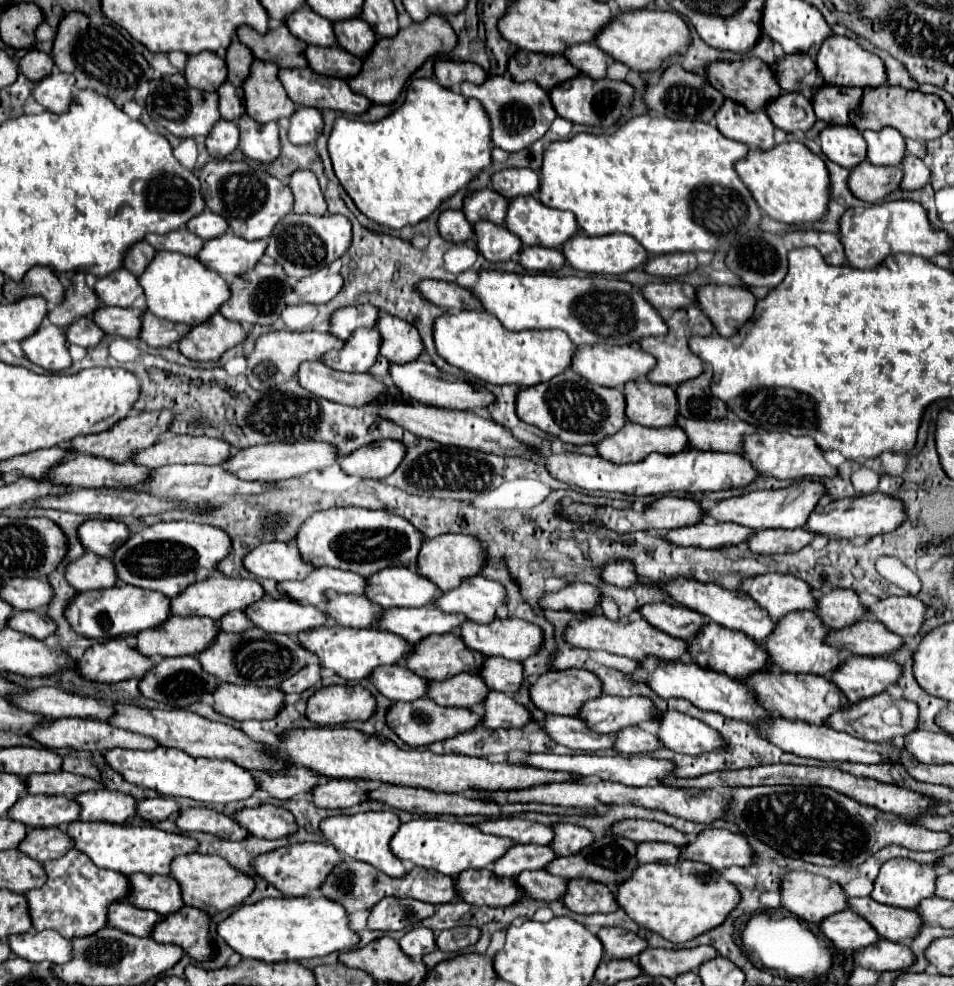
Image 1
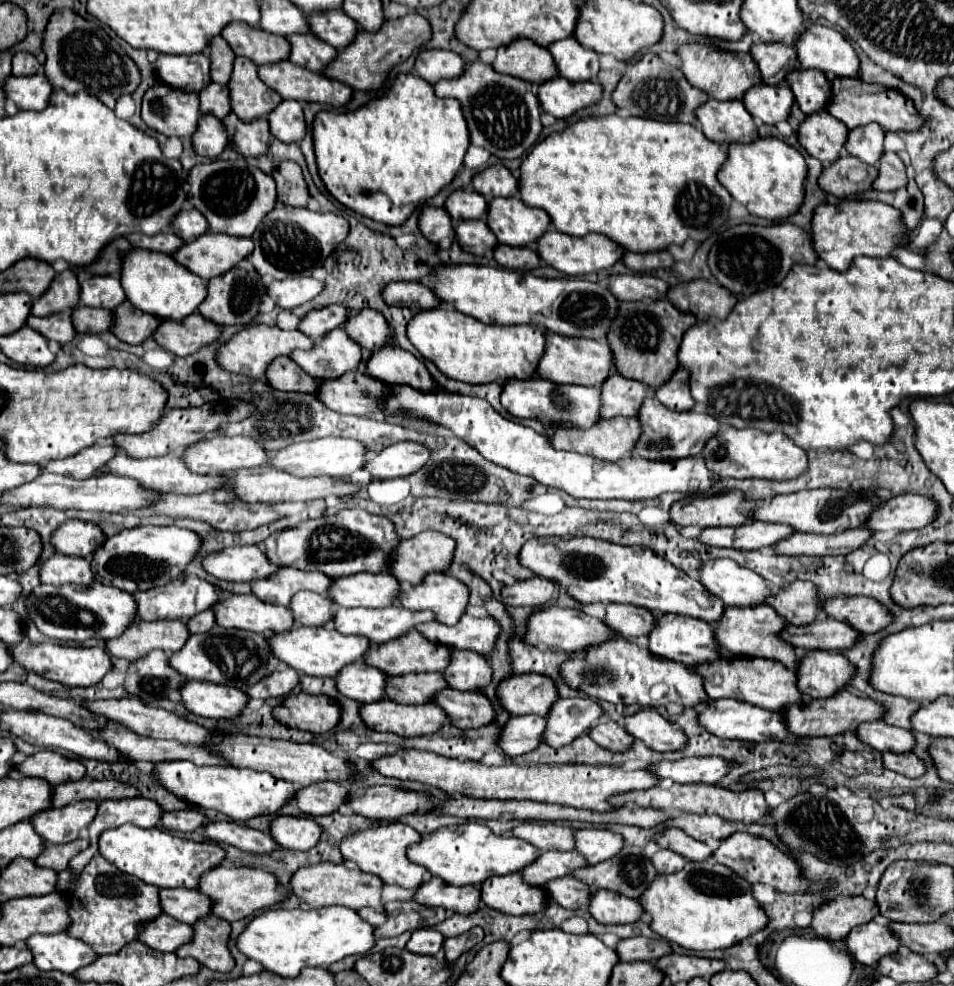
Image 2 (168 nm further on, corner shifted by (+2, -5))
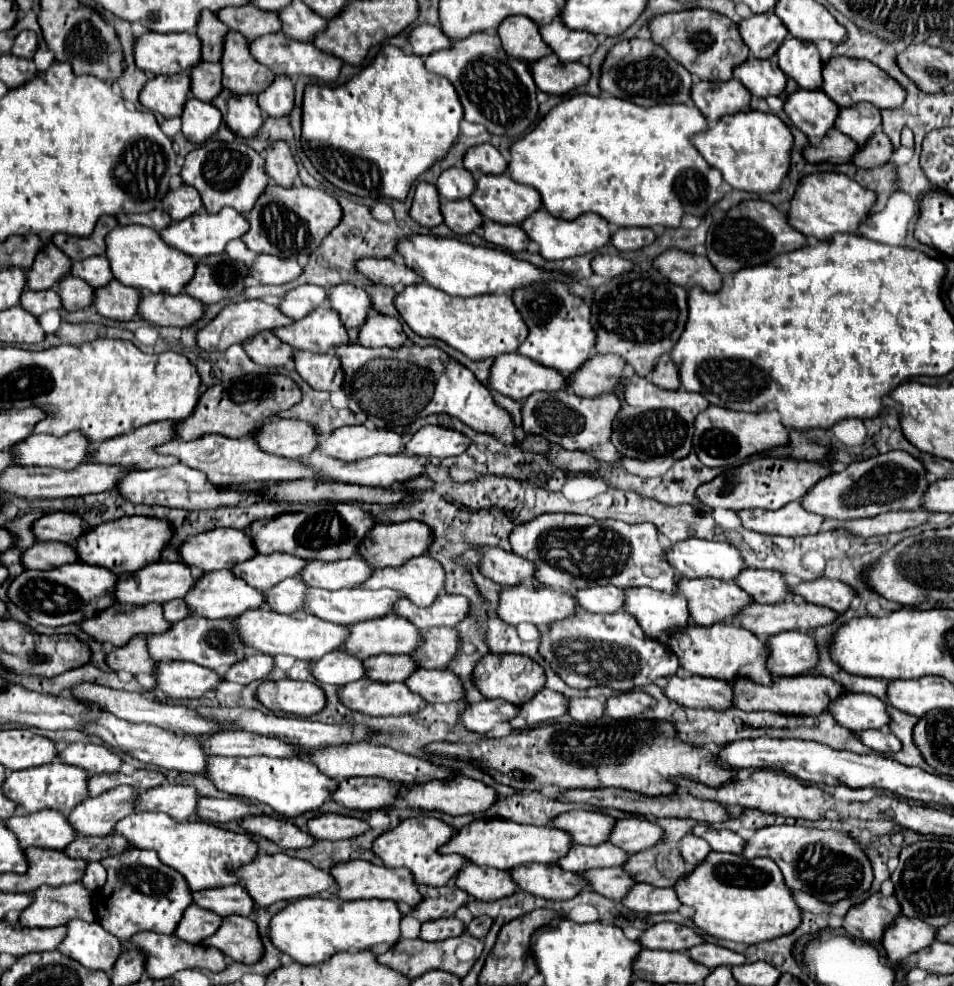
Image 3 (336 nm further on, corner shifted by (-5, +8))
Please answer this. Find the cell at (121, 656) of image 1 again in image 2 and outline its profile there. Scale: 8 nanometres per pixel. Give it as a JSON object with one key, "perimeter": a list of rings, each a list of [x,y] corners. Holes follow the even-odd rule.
{"perimeter":[[[28,639],[20,641],[16,645],[8,645],[8,647],[10,647],[10,653],[14,657],[14,663],[18,663],[20,667],[24,667],[26,671],[34,671],[36,675],[40,675],[40,677],[44,677],[48,681],[58,681],[58,683],[68,685],[68,687],[96,685],[96,683],[102,681],[102,677],[112,667],[110,655],[106,653],[106,649],[100,649],[100,647],[92,647],[92,649],[64,647],[64,645],[58,645],[58,643],[52,643],[52,641],[30,643]]]}

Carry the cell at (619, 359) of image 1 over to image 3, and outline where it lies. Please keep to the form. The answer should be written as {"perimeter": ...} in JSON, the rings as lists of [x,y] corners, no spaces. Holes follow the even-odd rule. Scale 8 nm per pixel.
{"perimeter":[[[531,284],[527,288],[515,290],[511,294],[517,310],[523,314],[529,336],[519,346],[519,352],[531,360],[537,360],[543,366],[555,368],[565,376],[577,372],[585,362],[591,360],[597,344],[597,334],[589,324],[589,306],[575,298],[565,284]]]}

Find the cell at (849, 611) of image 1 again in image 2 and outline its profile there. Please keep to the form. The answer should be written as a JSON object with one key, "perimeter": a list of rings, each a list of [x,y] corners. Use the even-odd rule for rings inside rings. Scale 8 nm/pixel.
{"perimeter":[[[794,581],[774,595],[766,597],[766,605],[770,605],[786,623],[808,625],[820,613],[820,599],[816,587],[810,581]]]}

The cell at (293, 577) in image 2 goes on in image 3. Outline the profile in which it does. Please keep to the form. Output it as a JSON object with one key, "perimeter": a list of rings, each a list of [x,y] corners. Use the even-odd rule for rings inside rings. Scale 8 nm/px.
{"perimeter":[[[275,552],[275,554],[257,554],[255,558],[237,564],[233,572],[253,588],[267,592],[269,588],[273,588],[285,578],[301,576],[301,572],[305,570],[305,564],[309,564],[309,560]]]}

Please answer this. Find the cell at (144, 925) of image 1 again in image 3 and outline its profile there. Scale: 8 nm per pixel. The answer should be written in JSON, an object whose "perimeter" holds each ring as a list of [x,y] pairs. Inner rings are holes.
{"perimeter":[[[191,904],[185,910],[185,916],[181,918],[181,924],[177,924],[177,938],[189,944],[201,944],[205,938],[209,938],[221,924],[221,916],[217,916],[211,910],[203,910],[195,904]]]}

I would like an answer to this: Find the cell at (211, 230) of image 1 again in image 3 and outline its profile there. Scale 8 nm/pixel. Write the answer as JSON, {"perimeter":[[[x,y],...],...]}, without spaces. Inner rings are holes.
{"perimeter":[[[183,184],[179,190],[171,190],[167,196],[163,200],[163,210],[167,212],[167,206],[169,206],[169,216],[173,220],[185,220],[187,216],[193,216],[203,208],[201,196],[193,186]],[[167,196],[169,196],[169,202],[167,202]]]}

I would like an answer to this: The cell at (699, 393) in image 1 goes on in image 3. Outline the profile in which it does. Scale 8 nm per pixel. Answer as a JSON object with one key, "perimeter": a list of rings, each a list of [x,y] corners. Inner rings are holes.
{"perimeter":[[[669,354],[659,358],[659,362],[651,374],[651,382],[659,388],[665,388],[665,390],[679,390],[681,388],[681,378],[677,376],[677,364],[673,364]]]}

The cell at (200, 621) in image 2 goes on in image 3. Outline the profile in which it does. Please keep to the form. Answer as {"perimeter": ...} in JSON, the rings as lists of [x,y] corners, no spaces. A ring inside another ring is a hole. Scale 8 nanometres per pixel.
{"perimeter":[[[181,598],[181,600],[171,600],[169,604],[165,604],[163,606],[165,608],[165,618],[169,620],[169,622],[177,622],[177,620],[185,620],[187,616],[191,616],[193,612],[191,612],[191,608],[189,608],[189,604],[185,604],[185,600]]]}

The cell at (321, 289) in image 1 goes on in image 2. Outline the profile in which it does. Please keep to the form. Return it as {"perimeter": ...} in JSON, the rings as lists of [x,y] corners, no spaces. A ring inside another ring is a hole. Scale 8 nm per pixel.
{"perimeter":[[[286,277],[282,281],[272,281],[266,293],[282,309],[294,309],[322,291],[324,283],[312,277]]]}

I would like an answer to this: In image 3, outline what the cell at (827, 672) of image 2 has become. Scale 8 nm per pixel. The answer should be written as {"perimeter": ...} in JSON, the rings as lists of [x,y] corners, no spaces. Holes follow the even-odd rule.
{"perimeter":[[[781,632],[769,636],[767,668],[773,676],[803,676],[811,674],[819,662],[819,648],[811,634]]]}

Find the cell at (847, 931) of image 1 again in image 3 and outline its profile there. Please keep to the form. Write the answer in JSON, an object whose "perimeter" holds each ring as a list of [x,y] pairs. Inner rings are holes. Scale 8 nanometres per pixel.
{"perimeter":[[[899,914],[883,932],[881,946],[893,962],[899,962],[935,940],[935,928],[929,928],[923,920],[913,920]]]}

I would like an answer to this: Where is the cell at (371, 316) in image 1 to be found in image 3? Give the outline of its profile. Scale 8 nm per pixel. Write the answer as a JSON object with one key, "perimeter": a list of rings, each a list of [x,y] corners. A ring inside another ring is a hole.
{"perimeter":[[[297,286],[295,290],[287,292],[285,302],[281,304],[281,312],[293,320],[305,318],[313,308],[319,308],[329,300],[327,290],[321,286]]]}

